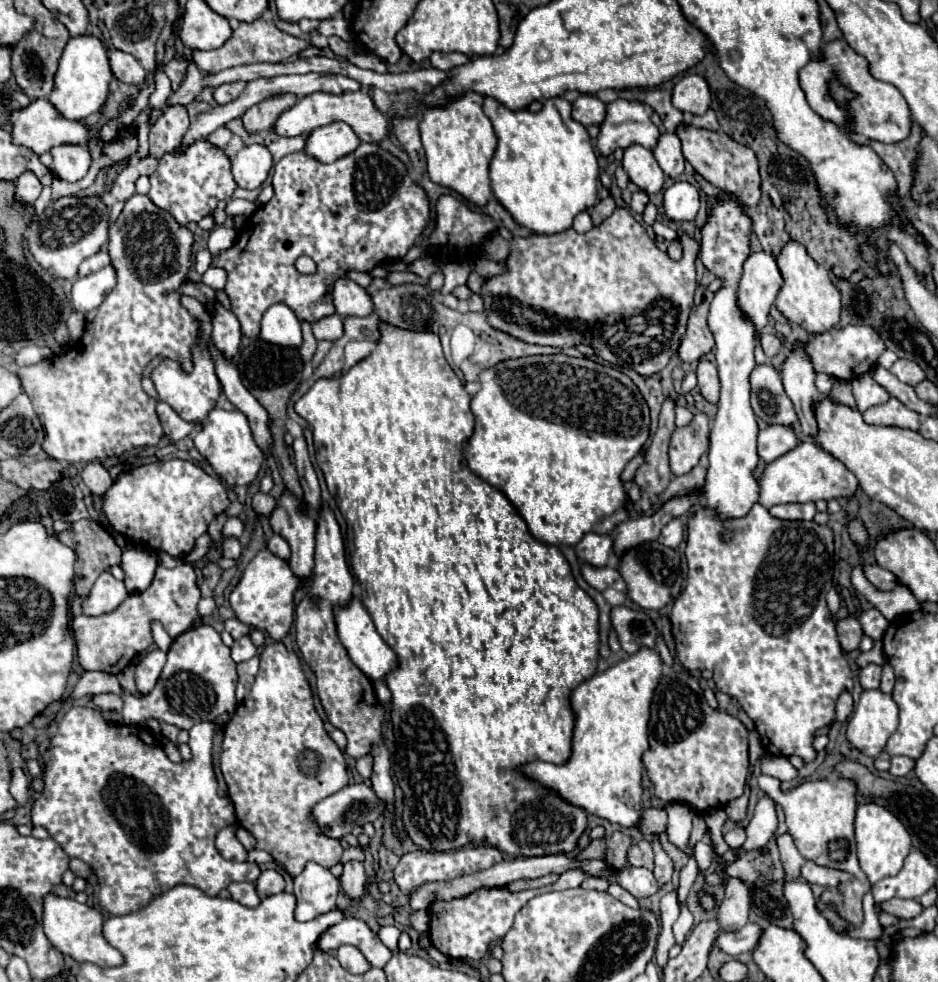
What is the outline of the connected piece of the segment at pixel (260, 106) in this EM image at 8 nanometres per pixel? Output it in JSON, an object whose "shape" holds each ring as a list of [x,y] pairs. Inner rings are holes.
{"shape":[[[284,94],[284,96],[276,96],[276,98],[262,100],[262,102],[254,104],[242,116],[246,132],[258,134],[258,132],[270,130],[272,124],[276,122],[276,116],[280,116],[280,112],[284,112],[284,108],[292,108],[292,104],[296,104],[296,100],[298,98],[292,94]]]}

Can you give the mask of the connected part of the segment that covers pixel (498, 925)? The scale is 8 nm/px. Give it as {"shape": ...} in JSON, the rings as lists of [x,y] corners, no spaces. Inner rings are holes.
{"shape":[[[572,868],[560,876],[558,882],[534,890],[520,890],[520,892],[510,892],[506,886],[492,886],[492,888],[478,888],[476,892],[464,894],[460,898],[452,900],[434,900],[428,908],[430,912],[430,940],[432,946],[438,948],[442,954],[448,958],[474,958],[474,960],[484,960],[490,954],[490,948],[506,936],[506,932],[512,928],[512,920],[516,912],[534,896],[552,892],[552,890],[566,890],[566,888],[578,888],[582,882],[590,878],[588,872],[580,868]]]}

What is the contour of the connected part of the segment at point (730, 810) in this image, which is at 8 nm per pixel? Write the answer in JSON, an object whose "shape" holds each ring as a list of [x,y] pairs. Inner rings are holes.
{"shape":[[[744,788],[744,794],[742,794],[740,798],[732,800],[732,802],[728,802],[728,804],[724,806],[724,810],[726,810],[726,814],[728,814],[730,820],[734,820],[734,822],[744,820],[746,808],[748,808],[748,798],[750,798],[750,788]]]}

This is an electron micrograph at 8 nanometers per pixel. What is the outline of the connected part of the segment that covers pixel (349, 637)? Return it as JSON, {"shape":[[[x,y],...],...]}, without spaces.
{"shape":[[[354,598],[350,602],[348,608],[336,608],[336,626],[338,626],[338,636],[342,640],[342,644],[346,646],[352,662],[370,678],[370,680],[384,680],[384,676],[388,676],[388,672],[392,672],[392,668],[396,668],[396,654],[392,652],[392,648],[388,648],[388,644],[384,644],[382,636],[376,632],[376,626],[368,614],[368,610],[362,606],[362,602],[358,598]]]}

